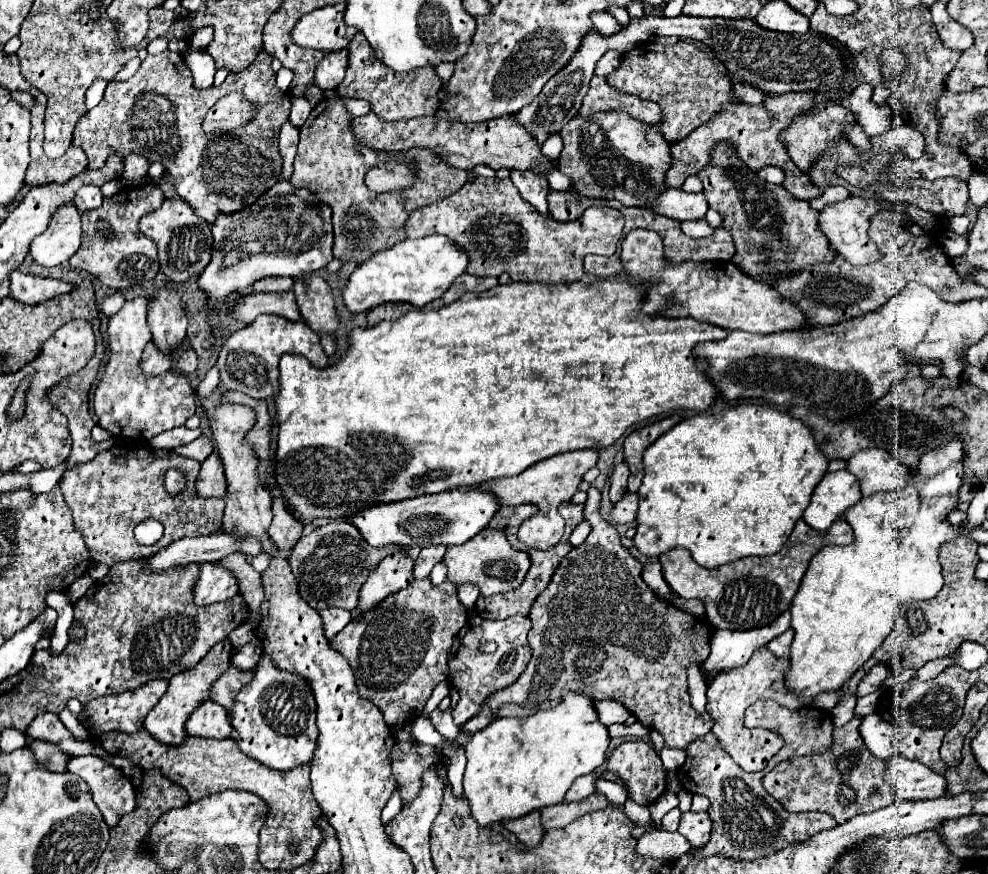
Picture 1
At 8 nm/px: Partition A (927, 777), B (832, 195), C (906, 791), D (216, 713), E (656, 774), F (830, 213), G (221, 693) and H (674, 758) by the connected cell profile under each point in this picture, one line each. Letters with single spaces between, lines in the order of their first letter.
A C
B
D
E
F
G
H

